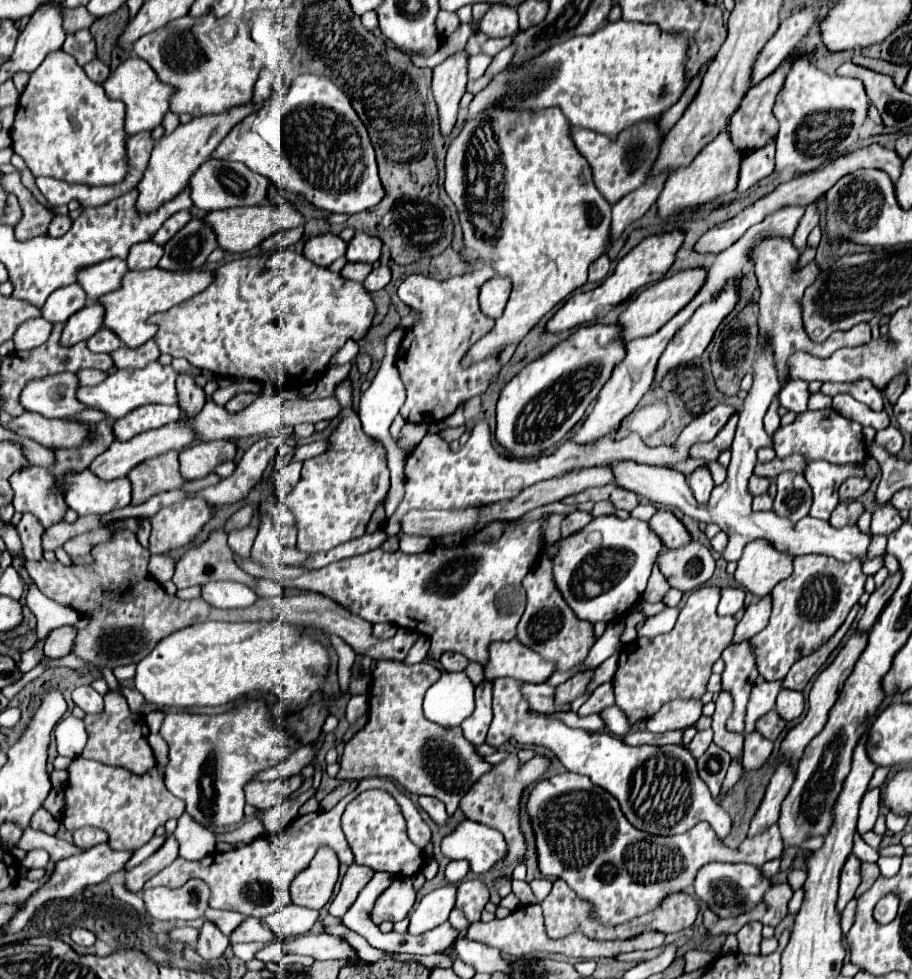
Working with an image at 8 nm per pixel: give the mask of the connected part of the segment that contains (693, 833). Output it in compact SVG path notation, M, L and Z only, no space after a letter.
M564 772L540 780L530 792L528 812L532 816L536 832L540 872L544 876L566 880L582 900L592 904L594 920L604 926L616 926L628 922L630 918L638 918L650 910L656 910L666 896L692 886L694 874L708 862L748 862L760 868L764 862L782 856L784 850L776 824L770 826L764 834L754 836L752 840L746 838L738 850L730 850L728 846L724 846L714 830L710 830L708 822L698 822L698 826L678 836L650 836L628 822L614 796L610 796L600 786L594 786L590 778L574 772Z

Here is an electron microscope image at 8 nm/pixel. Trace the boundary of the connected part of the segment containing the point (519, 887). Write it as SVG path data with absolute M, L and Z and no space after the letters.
M513 880L512 892L521 900L523 905L540 903L526 881Z

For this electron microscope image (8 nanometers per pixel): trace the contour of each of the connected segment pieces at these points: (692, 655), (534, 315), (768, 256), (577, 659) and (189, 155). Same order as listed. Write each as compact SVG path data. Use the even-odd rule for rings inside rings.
M718 586L696 588L686 606L680 610L676 626L668 634L656 638L636 638L624 644L614 674L616 706L620 706L630 722L650 718L662 704L676 698L700 698L706 692L706 682L712 674L712 664L720 658L722 650L732 642L736 620L720 618L716 606L720 602Z
M488 106L478 118L466 122L448 148L446 192L460 214L464 248L474 250L480 260L490 262L498 276L512 280L512 294L504 314L496 320L494 328L470 348L470 354L462 358L462 366L474 366L474 362L482 362L500 354L506 346L520 342L546 312L586 282L590 262L608 248L610 204L596 190L590 166L574 146L572 126L558 106L546 110Z
M788 238L762 240L752 252L752 262L754 262L758 286L760 286L760 298L758 298L760 336L758 336L758 344L772 348L778 380L782 386L786 380L790 380L790 376L786 374L786 362L790 360L790 354L796 354L798 350L802 350L802 352L808 352L808 354L818 356L818 358L828 358L838 348L860 346L860 344L870 342L870 324L868 322L862 322L846 332L836 330L834 334L830 334L830 338L826 338L826 342L810 342L810 336L806 334L806 330L802 326L802 294L804 294L806 286L810 286L810 282L814 282L814 278L818 278L820 268L816 262L814 262L814 266L798 268L798 252Z
M548 558L540 560L540 564L536 568L532 568L530 574L526 574L522 584L526 588L528 600L526 600L524 616L518 624L516 638L526 648L536 650L548 662L554 662L554 668L558 672L574 670L580 664L584 664L590 648L596 642L594 626L590 622L582 622L580 618L574 618L574 612L570 610L570 606L566 606L562 594L558 592L558 588L554 586L554 580L552 580L552 562Z
M236 106L232 110L226 110L224 114L212 114L212 116L198 116L188 124L180 124L172 134L162 136L154 150L152 158L148 162L148 168L138 184L138 200L136 200L136 210L140 216L150 214L158 210L164 202L176 198L188 184L188 178L196 172L196 168L210 158L214 148L220 144L220 140L232 130L234 124L238 124L242 118L248 114L256 112L254 106Z

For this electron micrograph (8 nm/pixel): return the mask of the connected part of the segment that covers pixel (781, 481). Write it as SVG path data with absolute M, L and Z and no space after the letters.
M782 472L776 478L778 494L774 500L774 512L782 518L798 522L800 518L808 516L812 494L810 484L806 482L804 474L798 472Z

